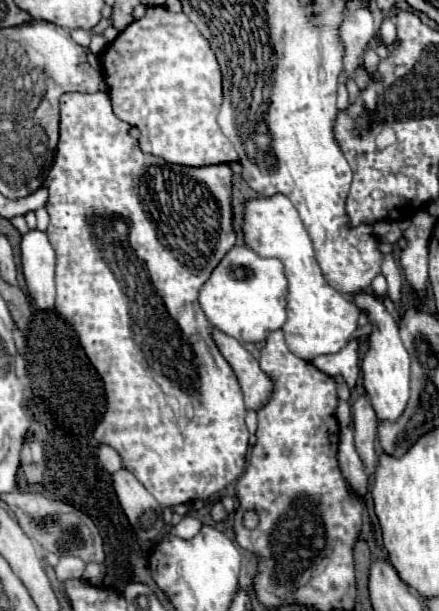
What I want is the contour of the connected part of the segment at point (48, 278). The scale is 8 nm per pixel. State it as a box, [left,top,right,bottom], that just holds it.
[21,229,57,309]

